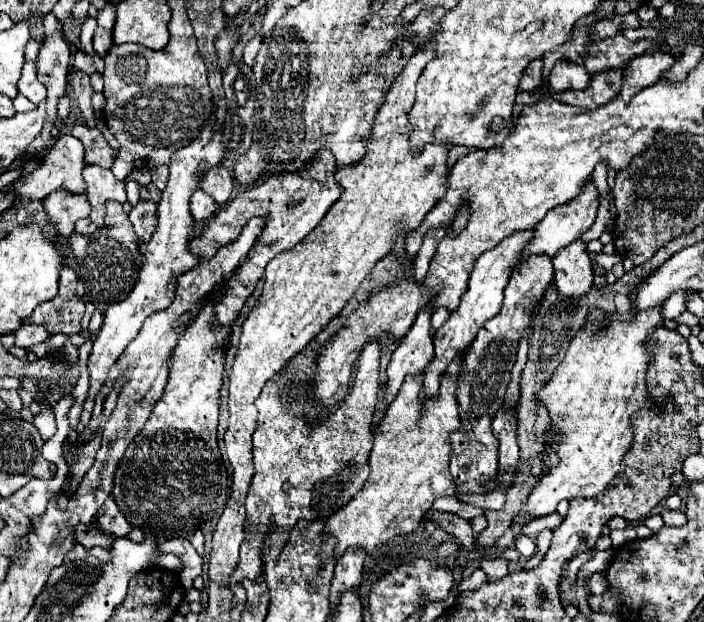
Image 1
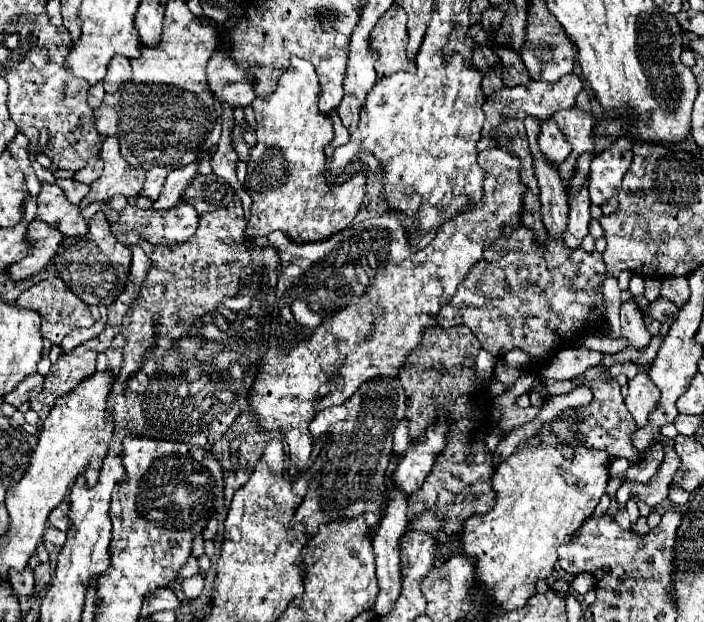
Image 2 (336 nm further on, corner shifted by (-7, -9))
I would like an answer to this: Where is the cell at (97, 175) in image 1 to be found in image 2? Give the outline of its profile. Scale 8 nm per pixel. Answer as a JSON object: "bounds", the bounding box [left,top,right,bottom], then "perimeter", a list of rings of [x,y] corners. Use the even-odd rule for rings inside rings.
{"bounds":[80,138,144,210],"perimeter":[[[106,138],[102,142],[100,158],[104,160],[102,176],[90,184],[90,194],[80,202],[80,210],[92,202],[106,202],[114,194],[132,198],[142,190],[144,170],[126,164],[118,148],[118,138]]]}

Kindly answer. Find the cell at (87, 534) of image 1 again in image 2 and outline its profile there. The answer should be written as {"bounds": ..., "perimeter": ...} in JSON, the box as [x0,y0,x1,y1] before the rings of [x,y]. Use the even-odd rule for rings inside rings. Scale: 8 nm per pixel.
{"bounds":[48,502,70,532],"perimeter":[[[60,502],[48,516],[50,524],[62,532],[68,532],[70,528],[70,518],[68,518],[68,504],[66,502]]]}

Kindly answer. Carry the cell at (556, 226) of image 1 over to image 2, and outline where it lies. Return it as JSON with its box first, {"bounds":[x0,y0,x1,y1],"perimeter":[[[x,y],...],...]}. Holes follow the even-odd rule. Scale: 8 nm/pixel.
{"bounds":[588,136,632,206],"perimeter":[[[620,136],[606,150],[598,152],[590,164],[588,190],[592,202],[598,206],[606,202],[610,196],[616,196],[620,190],[620,182],[632,162],[632,142],[626,136]]]}

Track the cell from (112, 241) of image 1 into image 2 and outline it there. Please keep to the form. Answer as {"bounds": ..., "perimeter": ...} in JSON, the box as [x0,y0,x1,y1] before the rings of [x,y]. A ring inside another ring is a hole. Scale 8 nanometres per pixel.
{"bounds":[52,212,130,306],"perimeter":[[[96,212],[94,218],[88,220],[88,232],[80,238],[64,238],[52,262],[60,278],[78,298],[82,298],[86,304],[110,306],[124,288],[130,270],[130,260],[130,248],[120,244],[110,232],[110,222],[106,220],[106,214]]]}

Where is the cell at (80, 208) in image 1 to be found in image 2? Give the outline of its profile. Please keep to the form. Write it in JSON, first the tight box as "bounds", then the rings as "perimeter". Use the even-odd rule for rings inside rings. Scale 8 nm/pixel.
{"bounds":[8,218,64,282],"perimeter":[[[34,218],[30,224],[30,242],[34,242],[34,250],[26,258],[22,258],[22,262],[10,266],[8,270],[10,278],[14,282],[20,282],[38,274],[42,268],[46,268],[50,258],[56,254],[62,240],[64,236],[56,228],[50,228],[48,224]]]}

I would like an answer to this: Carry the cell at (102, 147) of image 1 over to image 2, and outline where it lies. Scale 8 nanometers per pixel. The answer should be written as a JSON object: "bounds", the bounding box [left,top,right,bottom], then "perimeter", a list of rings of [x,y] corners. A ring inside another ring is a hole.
{"bounds":[76,158,102,184],"perimeter":[[[90,158],[88,164],[76,172],[76,182],[82,182],[82,184],[90,184],[94,182],[98,176],[102,174],[102,160],[100,158]]]}

